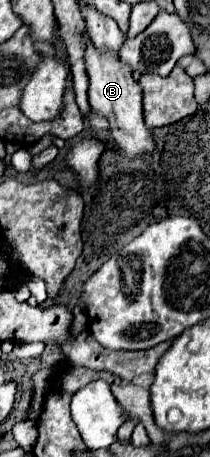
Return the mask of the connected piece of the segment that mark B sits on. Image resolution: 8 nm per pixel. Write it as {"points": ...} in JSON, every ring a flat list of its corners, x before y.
{"points":[[88,42,88,46,86,46,86,66,88,66,88,78,90,78,90,88,88,88,90,106,98,116,108,120,112,140,120,148,122,156,138,158,146,152,152,152,156,146,154,134,144,122,142,90,140,90,138,82,134,82,130,68,122,66,120,58,114,54,102,56,102,52,98,52,92,46,92,42]]}

